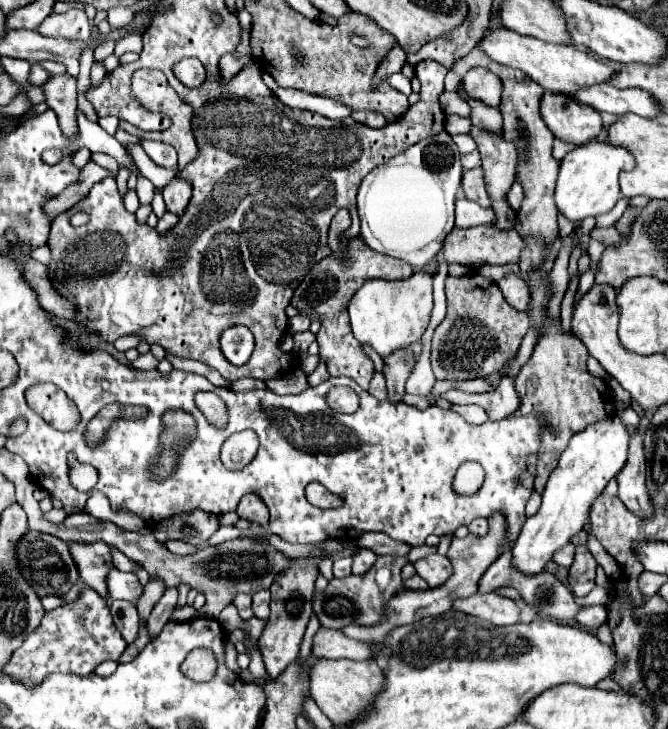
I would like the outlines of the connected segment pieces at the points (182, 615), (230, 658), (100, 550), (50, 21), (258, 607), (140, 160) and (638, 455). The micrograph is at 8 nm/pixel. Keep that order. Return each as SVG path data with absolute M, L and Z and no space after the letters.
M191 605L176 608L170 618L170 621L186 621L198 617L198 612Z
M226 640L226 666L228 666L232 672L240 674L240 666L238 666L238 662L236 662L236 656L238 656L238 652L236 652L234 644L232 644L230 640Z
M68 542L68 544L70 544L70 554L76 560L80 578L108 600L108 584L104 584L104 576L108 576L108 568L114 568L110 546L104 542L94 542L94 544Z
M72 8L62 14L50 14L40 26L38 34L48 38L66 38L66 40L88 40L90 38L90 22L84 10Z
M260 590L260 592L252 594L252 612L260 620L268 618L268 614L270 614L270 592L268 590Z
M130 144L130 150L128 150L128 152L130 152L130 156L134 158L134 162L136 162L136 166L140 168L140 172L142 172L156 188L166 186L166 184L178 174L178 168L172 170L172 168L156 166L156 164L148 158L148 154L142 150L140 144Z
M638 430L632 432L630 436L630 452L628 452L628 462L620 470L618 486L620 486L620 500L624 506L634 512L636 516L652 516L652 500L646 490L646 462L644 462L644 446L642 446L642 436Z

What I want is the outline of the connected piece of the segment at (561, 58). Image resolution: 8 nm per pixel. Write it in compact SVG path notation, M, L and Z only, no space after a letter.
M498 28L494 32L486 30L478 44L484 48L484 52L494 62L522 70L536 84L540 84L544 90L556 92L556 94L574 94L580 88L590 88L590 86L596 86L596 84L604 84L616 74L616 68L612 64L608 64L600 58L594 58L588 52L580 52L572 44L570 46L548 44L548 42L536 40L532 36L520 36L518 32L512 32L512 30L506 30L506 28Z

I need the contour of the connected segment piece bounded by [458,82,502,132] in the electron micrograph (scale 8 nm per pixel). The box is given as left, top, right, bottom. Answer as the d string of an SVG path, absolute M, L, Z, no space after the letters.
M462 82L458 84L458 94L460 94L460 98L464 98L468 102L468 106L470 106L470 120L472 120L474 126L486 128L490 132L500 132L500 128L502 128L502 116L500 116L498 108L492 108L488 104L480 104L478 100L472 100L470 96L464 96Z

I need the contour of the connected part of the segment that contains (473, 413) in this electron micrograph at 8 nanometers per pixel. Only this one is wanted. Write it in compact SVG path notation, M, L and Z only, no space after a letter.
M456 406L452 408L454 412L462 414L468 422L474 422L474 424L480 424L480 422L486 422L486 412L480 408L480 406Z

